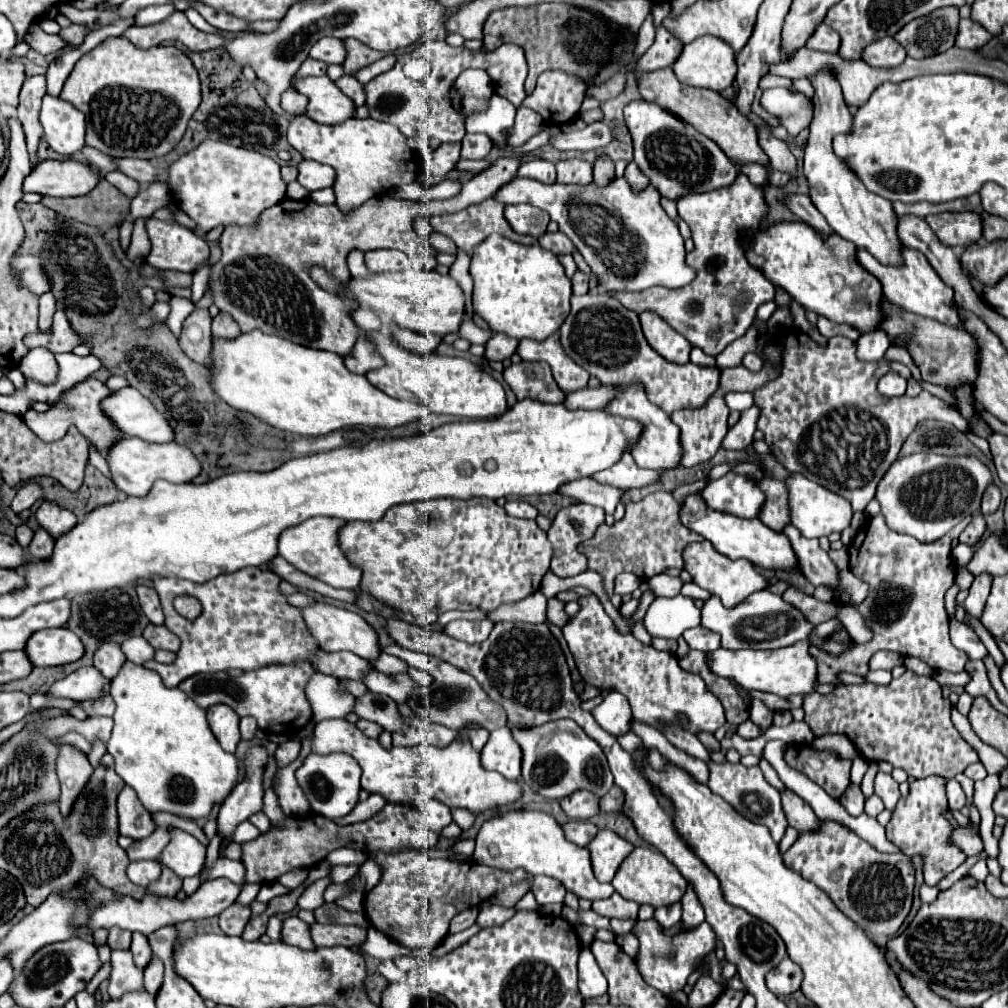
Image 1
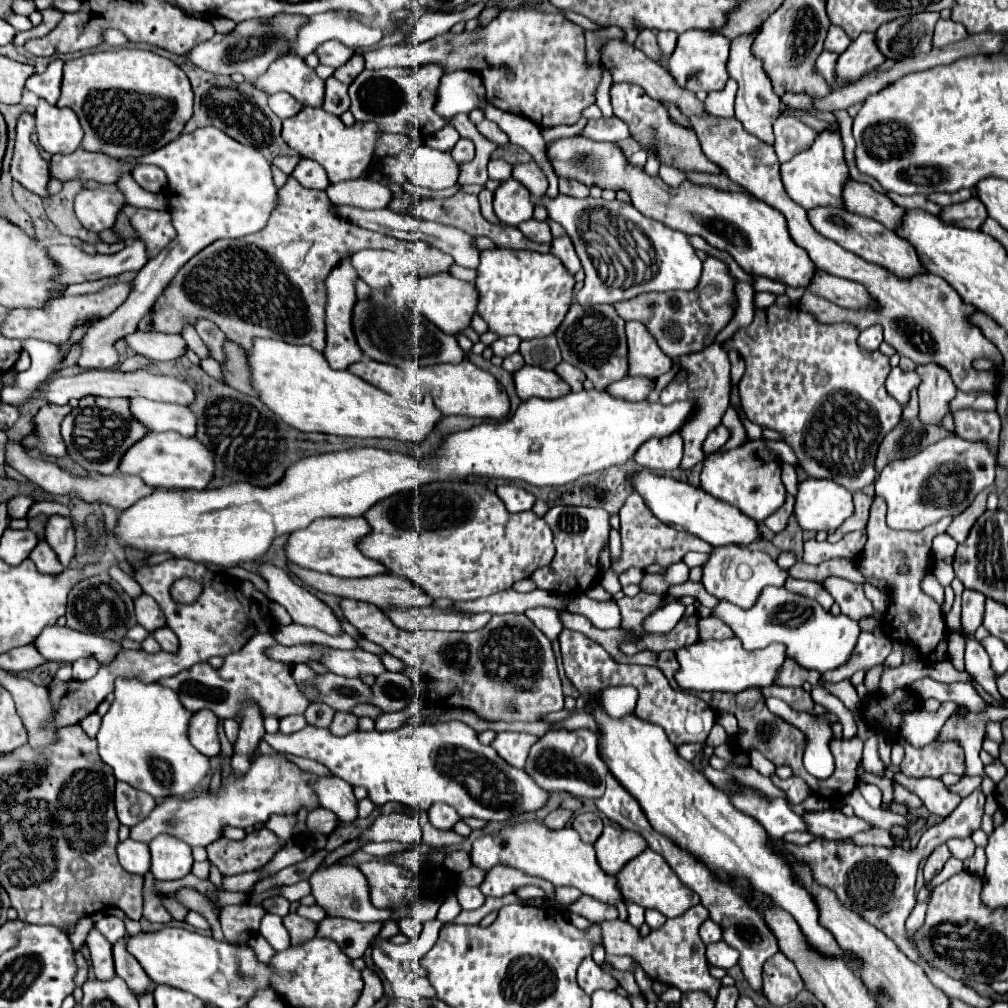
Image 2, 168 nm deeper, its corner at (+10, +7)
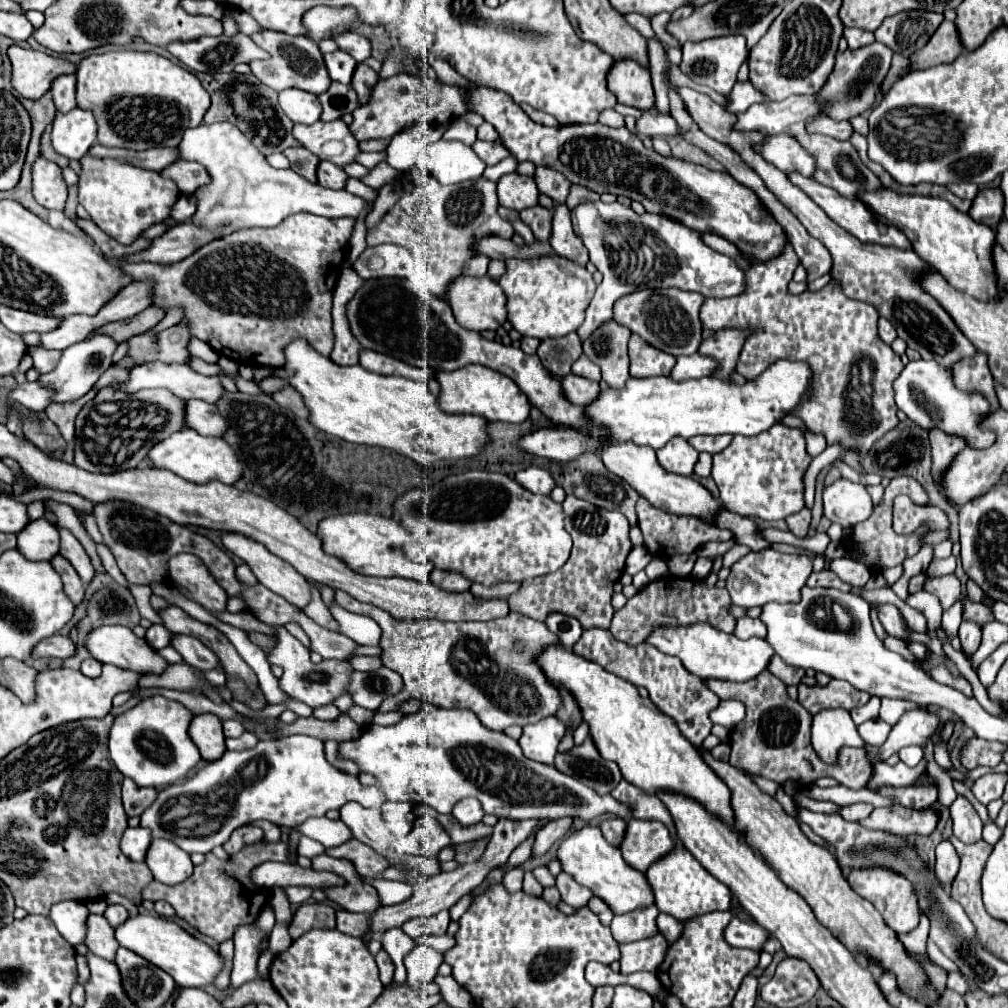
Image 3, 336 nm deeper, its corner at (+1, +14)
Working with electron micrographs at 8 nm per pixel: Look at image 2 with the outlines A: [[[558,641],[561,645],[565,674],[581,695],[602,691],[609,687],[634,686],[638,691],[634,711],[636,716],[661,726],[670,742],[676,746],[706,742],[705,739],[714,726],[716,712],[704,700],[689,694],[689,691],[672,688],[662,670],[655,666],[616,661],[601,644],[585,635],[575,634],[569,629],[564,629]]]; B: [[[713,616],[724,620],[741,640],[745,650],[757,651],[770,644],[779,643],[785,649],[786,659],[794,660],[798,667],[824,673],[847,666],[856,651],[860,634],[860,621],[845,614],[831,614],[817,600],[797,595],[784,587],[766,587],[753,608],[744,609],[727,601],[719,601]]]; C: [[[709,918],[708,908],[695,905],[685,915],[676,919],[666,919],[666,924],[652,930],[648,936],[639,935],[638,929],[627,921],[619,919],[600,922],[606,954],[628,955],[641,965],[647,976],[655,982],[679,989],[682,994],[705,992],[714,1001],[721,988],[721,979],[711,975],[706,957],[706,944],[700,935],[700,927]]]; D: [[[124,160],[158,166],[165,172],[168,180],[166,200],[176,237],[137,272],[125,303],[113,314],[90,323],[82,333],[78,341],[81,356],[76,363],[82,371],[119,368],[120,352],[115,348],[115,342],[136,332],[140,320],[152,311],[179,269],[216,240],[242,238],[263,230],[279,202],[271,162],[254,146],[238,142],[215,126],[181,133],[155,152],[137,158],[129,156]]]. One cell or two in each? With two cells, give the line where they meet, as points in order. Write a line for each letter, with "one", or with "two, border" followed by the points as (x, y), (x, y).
A: one
B: one
C: one
D: one

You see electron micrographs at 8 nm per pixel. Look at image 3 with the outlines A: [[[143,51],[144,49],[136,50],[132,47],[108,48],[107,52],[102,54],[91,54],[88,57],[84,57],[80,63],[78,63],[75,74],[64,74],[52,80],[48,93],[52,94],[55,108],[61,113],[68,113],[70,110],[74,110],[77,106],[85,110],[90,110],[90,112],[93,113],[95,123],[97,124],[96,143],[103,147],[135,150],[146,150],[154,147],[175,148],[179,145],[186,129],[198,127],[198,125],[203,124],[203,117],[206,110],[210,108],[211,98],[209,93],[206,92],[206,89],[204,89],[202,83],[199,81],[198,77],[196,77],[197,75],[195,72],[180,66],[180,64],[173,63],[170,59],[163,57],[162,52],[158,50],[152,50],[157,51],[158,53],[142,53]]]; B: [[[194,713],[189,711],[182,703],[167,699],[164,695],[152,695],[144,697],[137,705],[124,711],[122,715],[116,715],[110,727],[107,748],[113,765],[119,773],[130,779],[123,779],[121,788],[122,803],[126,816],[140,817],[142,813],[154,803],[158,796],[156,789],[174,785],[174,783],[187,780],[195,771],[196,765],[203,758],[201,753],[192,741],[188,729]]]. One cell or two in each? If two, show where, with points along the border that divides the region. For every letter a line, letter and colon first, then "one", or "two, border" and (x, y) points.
A: two, border (75, 73), (74, 97), (77, 105)
B: two, border (130, 779), (137, 784), (152, 786), (155, 789)

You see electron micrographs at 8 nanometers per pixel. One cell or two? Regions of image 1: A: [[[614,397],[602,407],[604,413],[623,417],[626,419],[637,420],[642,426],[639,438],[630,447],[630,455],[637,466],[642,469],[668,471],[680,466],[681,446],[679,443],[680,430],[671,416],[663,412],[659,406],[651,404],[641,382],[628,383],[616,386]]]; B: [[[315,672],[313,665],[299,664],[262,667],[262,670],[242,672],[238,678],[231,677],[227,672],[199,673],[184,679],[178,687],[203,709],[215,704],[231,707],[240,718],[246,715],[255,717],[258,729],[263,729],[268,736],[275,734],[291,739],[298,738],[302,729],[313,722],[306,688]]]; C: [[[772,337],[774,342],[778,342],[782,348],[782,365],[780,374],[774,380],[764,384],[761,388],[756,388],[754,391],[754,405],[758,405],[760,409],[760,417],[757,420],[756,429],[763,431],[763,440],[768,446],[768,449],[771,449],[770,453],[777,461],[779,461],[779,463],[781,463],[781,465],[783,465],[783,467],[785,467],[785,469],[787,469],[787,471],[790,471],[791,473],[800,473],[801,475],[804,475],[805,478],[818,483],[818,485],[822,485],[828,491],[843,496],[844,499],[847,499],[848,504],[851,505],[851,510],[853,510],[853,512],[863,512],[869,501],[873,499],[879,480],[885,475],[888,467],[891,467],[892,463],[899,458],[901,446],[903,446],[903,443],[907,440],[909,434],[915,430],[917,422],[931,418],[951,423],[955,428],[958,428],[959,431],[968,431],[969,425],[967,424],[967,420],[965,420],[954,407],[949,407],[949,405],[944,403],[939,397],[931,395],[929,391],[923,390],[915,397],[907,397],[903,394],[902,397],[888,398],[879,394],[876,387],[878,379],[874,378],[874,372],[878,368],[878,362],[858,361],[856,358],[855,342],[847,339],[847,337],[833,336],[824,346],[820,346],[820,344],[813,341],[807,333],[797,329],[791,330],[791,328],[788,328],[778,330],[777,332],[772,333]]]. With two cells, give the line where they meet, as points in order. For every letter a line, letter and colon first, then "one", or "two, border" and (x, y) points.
A: one
B: one
C: one

